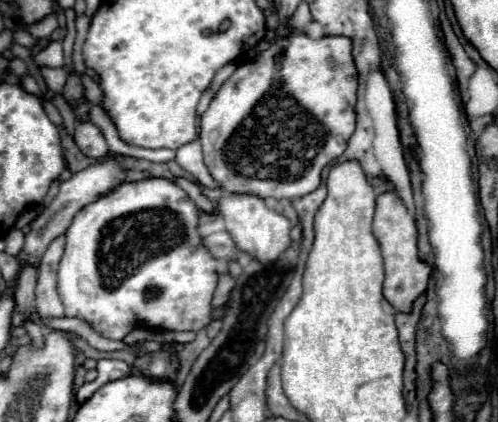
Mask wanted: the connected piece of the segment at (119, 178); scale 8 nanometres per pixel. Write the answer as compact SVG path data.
M105 157L103 161L85 167L83 171L75 173L71 179L67 179L65 183L61 183L61 189L59 189L57 197L53 199L53 203L49 205L49 209L45 209L45 211L33 221L31 231L27 233L27 239L25 239L25 247L23 247L23 251L17 255L19 263L21 263L21 259L25 259L25 255L33 255L33 259L37 259L37 263L39 263L39 259L41 259L41 255L45 253L45 249L49 247L49 243L51 243L55 237L59 237L59 235L63 235L63 233L67 231L69 223L73 221L73 217L75 217L75 213L77 213L79 209L83 209L85 205L97 201L99 197L107 195L109 191L117 189L121 183L123 183L123 167L121 167L121 163L119 163L117 157Z

